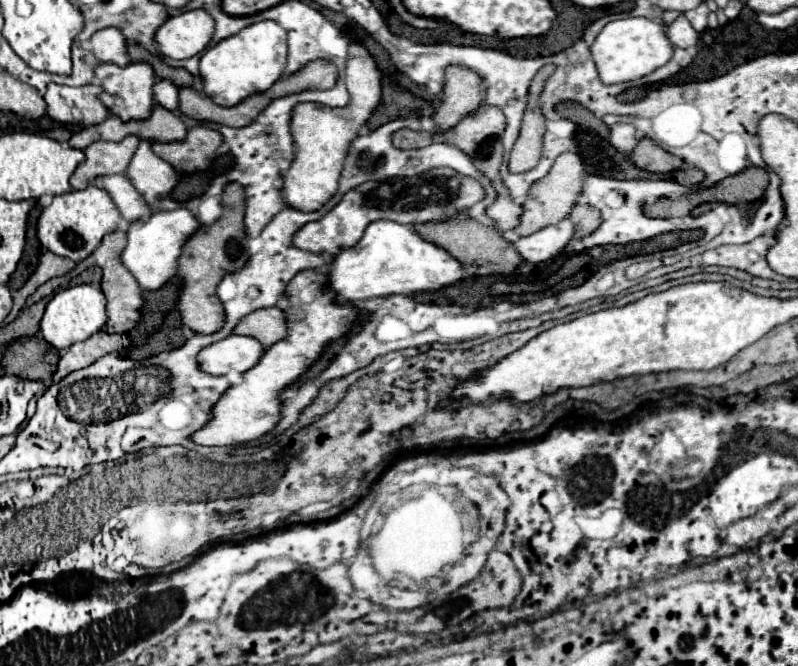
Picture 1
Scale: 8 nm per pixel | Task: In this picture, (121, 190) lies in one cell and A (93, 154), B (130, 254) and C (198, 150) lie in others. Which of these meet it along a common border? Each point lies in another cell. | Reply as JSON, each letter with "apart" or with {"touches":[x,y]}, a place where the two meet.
{"A":{"touches":[108,175]},"B":{"touches":[140,220]},"C":"apart"}

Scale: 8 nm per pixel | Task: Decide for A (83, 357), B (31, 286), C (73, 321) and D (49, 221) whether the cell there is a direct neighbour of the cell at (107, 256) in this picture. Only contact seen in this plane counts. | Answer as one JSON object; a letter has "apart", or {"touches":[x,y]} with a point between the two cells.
{"A":{"touches":[115,332]},"B":{"touches":[45,282]},"C":{"touches":[105,306]},"D":{"touches":[98,245]}}

